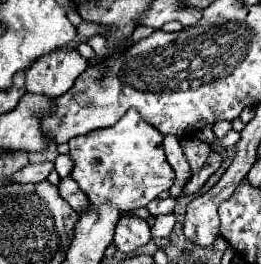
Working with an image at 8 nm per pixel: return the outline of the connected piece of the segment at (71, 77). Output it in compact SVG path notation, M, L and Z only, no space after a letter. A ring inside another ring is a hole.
M56 48L40 56L26 70L26 90L58 98L68 92L74 80L90 66L90 62L72 48Z

